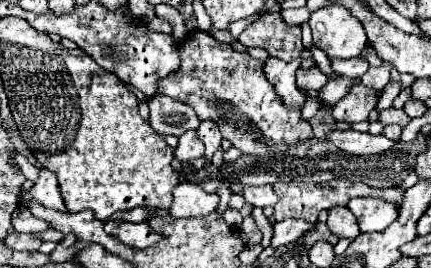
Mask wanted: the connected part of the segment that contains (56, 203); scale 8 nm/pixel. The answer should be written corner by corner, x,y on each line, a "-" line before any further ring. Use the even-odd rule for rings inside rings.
39,169
39,179
35,181
33,189
29,191
41,205
55,209
55,211
67,211
61,191
57,187
57,177
49,169

